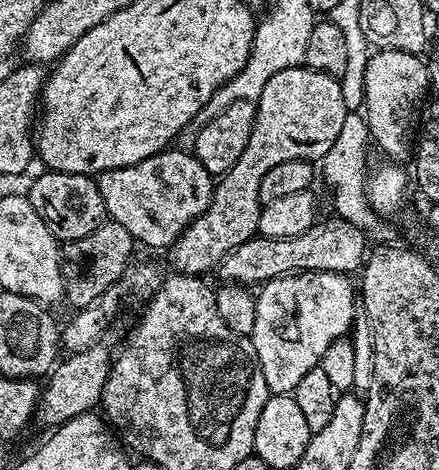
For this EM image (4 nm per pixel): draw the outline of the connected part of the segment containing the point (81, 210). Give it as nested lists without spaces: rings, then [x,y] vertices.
[[[60,170],[42,172],[31,182],[31,187],[25,190],[27,199],[37,208],[37,216],[45,220],[49,232],[66,244],[81,240],[81,236],[89,236],[97,227],[108,221],[105,200],[101,200],[99,183],[90,174],[70,174]]]

